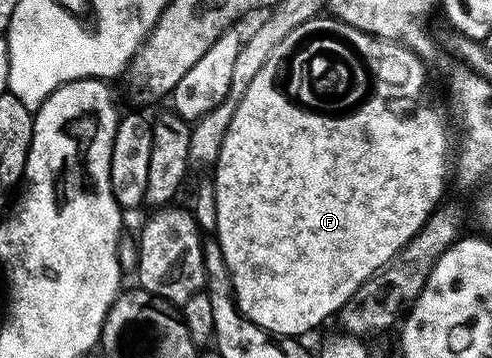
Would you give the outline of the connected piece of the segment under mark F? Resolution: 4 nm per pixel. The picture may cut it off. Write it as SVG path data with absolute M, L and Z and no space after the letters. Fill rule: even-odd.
M336 21L333 29L341 29L341 33L349 33L349 41L357 41L357 49L369 57L369 65L373 65L373 73L377 73L377 101L365 98L365 109L357 109L357 117L345 117L345 121L325 121L325 111L301 113L301 109L293 109L285 97L277 97L273 93L273 69L259 67L259 75L251 79L247 91L243 91L243 99L239 99L239 107L235 107L235 115L231 115L231 123L227 127L227 135L223 135L223 147L217 156L217 163L212 170L211 180L217 204L217 232L215 240L221 245L223 259L227 259L227 267L233 284L236 306L241 315L251 323L263 327L274 337L304 338L304 333L317 329L329 316L340 314L342 307L378 273L389 260L427 223L434 209L442 204L445 193L445 176L451 173L451 145L449 149L449 129L441 118L441 113L429 102L425 94L426 62L422 61L412 49L397 41L383 41L369 33L359 31L342 21Z

